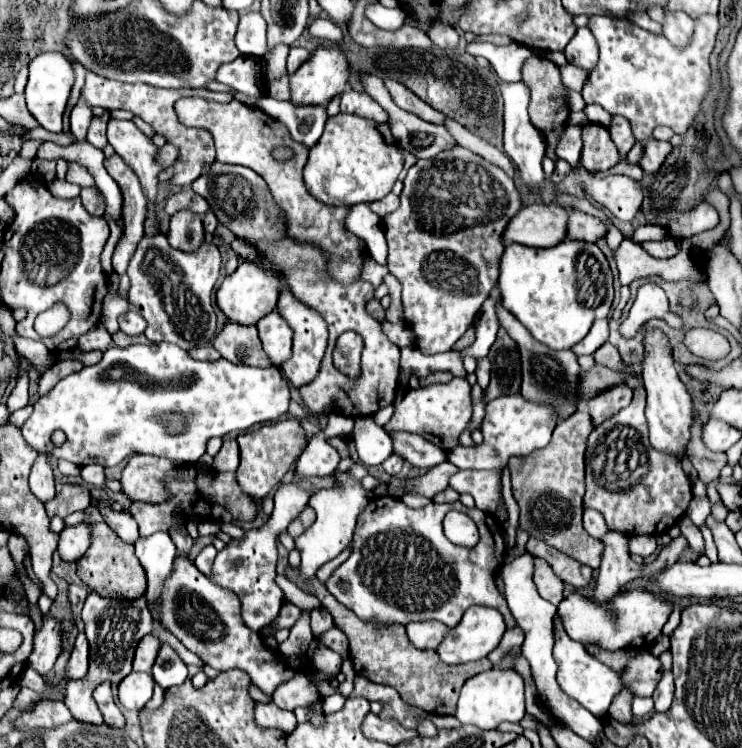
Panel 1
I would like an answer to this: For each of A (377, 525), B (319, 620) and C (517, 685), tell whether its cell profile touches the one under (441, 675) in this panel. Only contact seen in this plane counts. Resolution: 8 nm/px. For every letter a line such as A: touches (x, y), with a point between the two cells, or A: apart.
A: touches (363, 618)
B: touches (331, 616)
C: touches (464, 683)

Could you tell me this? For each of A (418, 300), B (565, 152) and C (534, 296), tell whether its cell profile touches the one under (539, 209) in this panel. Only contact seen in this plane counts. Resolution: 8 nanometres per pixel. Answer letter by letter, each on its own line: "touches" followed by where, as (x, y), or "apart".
A: touches (507, 224)
B: apart
C: touches (535, 247)

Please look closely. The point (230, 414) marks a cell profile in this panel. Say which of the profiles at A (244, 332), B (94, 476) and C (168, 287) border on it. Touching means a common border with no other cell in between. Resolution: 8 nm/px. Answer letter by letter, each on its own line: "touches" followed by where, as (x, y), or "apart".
A: touches (245, 364)
B: touches (89, 464)
C: touches (171, 343)

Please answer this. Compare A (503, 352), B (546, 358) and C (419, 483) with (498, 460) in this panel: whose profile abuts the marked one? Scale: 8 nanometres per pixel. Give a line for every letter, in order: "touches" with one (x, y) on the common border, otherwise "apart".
A: touches (503, 395)
B: touches (541, 403)
C: touches (452, 463)

